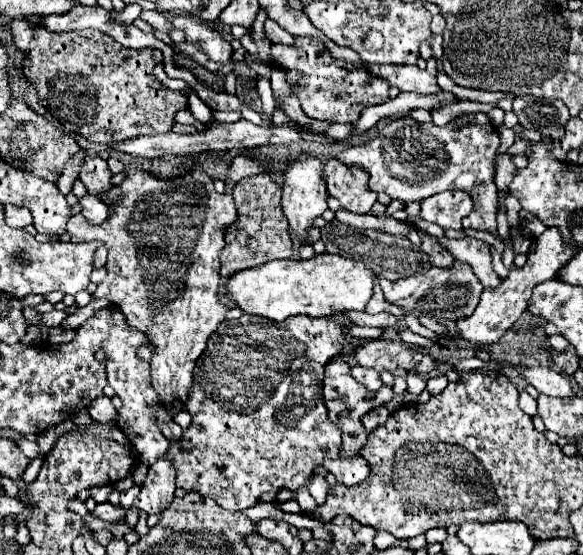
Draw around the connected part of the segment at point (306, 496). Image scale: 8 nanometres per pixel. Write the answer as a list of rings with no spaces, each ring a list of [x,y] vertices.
[[[300,487],[298,491],[296,491],[296,501],[300,503],[300,509],[302,511],[308,511],[308,509],[316,509],[316,501],[312,499],[312,495],[308,493],[308,489],[306,487]]]

